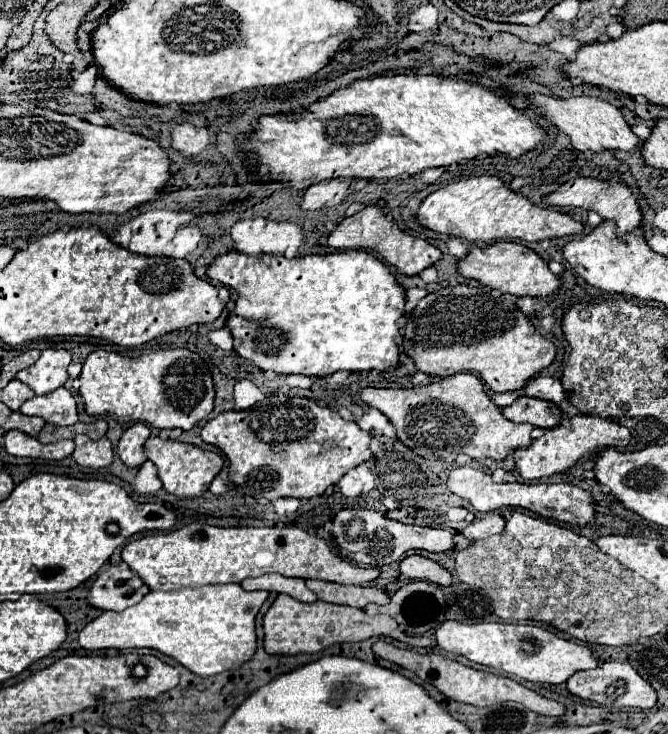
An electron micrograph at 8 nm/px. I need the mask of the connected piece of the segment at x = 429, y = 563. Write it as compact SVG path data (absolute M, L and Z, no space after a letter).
M420 554L406 556L400 562L400 572L410 580L426 580L440 586L450 586L452 582L452 574L448 570L444 570L438 562Z

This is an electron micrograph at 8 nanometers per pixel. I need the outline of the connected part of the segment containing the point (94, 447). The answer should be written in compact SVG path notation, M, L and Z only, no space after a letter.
M76 436L74 438L76 450L72 454L72 458L80 464L80 466L88 466L88 468L104 468L108 464L112 464L114 452L112 452L112 444L108 438L100 438L100 440L92 440L88 436Z

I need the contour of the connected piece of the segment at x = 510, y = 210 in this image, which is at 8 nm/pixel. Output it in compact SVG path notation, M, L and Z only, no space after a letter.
M472 176L460 182L452 182L432 194L420 204L416 214L418 222L434 232L464 238L468 242L498 242L498 240L528 240L540 242L546 238L576 236L584 232L582 222L570 214L546 210L530 202L526 196L512 192L498 176Z

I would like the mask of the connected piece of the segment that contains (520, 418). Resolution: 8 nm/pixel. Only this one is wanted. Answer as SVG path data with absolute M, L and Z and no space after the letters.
M522 396L512 406L502 408L502 414L512 422L520 422L520 424L528 422L532 426L546 430L558 426L562 420L562 410L556 404L548 404L544 400L536 400L528 396Z

